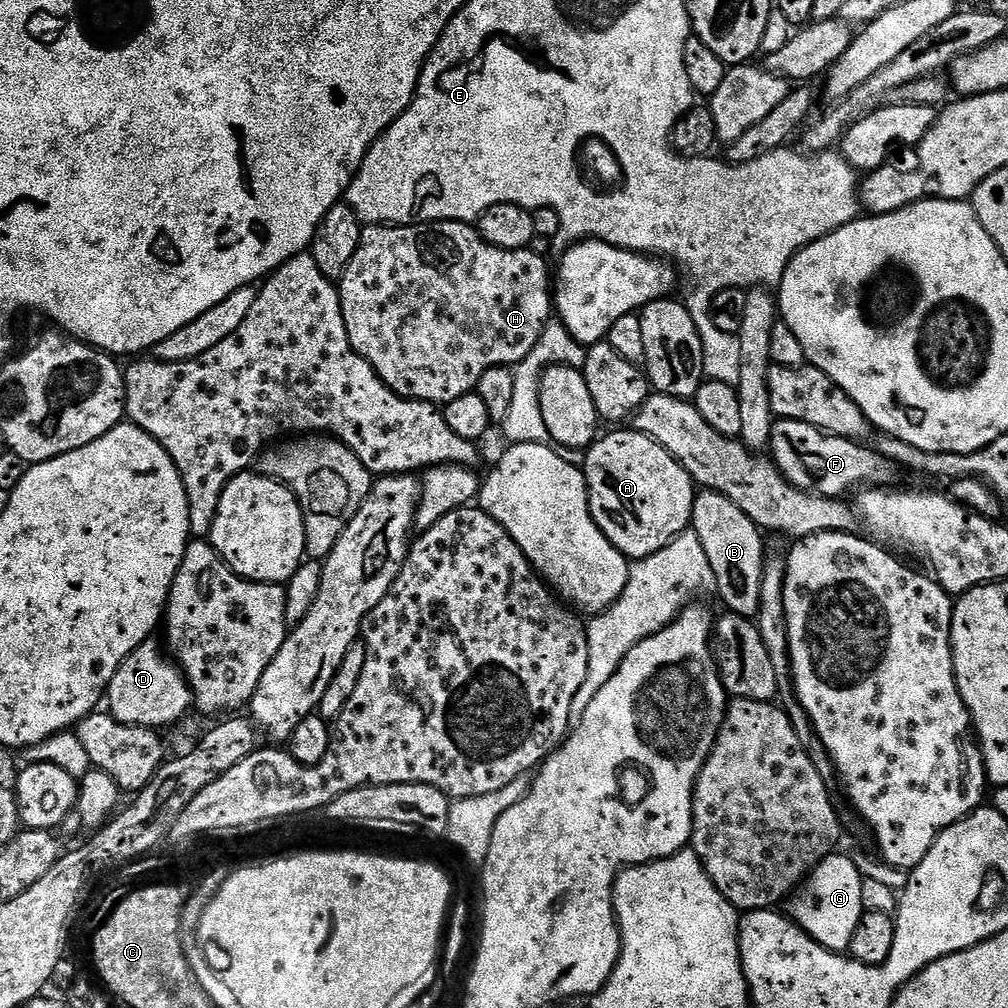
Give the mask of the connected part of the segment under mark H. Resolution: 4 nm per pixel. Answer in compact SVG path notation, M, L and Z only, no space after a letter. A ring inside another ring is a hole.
M437 220L430 224L406 224L393 226L390 224L373 224L365 227L360 234L360 245L350 258L350 266L346 266L344 275L338 281L340 289L340 305L342 318L346 322L346 334L350 338L350 346L382 378L390 390L408 400L425 400L428 404L443 406L454 402L454 398L462 398L462 394L476 391L476 383L491 368L515 366L534 350L534 342L542 338L542 330L549 327L554 316L554 284L550 279L550 268L531 247L518 250L502 250L493 244L487 244L479 231L471 223L462 220Z

